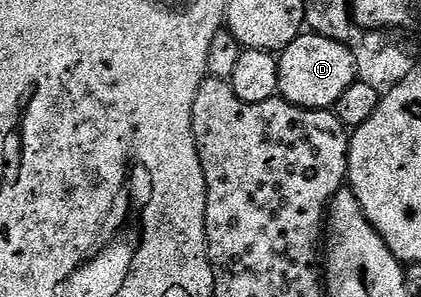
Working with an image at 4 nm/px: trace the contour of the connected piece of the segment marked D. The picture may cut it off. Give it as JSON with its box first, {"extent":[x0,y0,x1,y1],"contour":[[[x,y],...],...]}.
{"extent":[278,33,356,109],"contour":[[[314,33],[297,36],[278,56],[279,61],[279,95],[288,103],[298,107],[312,109],[331,109],[339,102],[341,93],[356,83],[355,53],[347,43],[338,43],[329,37],[321,37]]]}

